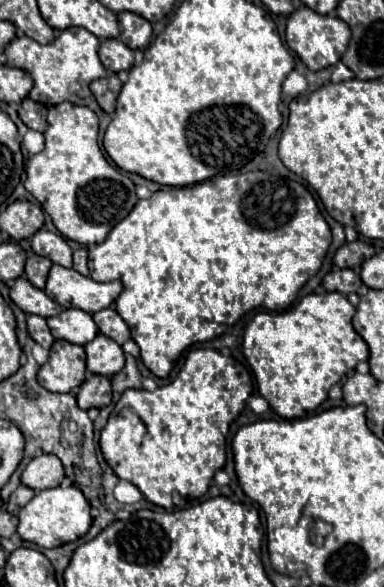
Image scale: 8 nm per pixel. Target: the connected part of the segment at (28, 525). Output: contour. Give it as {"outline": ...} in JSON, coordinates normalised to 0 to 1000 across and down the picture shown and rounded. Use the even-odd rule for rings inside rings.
{"outline":[[[151,828],[104,835],[47,876],[47,910],[57,920],[89,923],[109,934],[146,934],[219,913],[240,893],[234,859],[198,828]]]}

